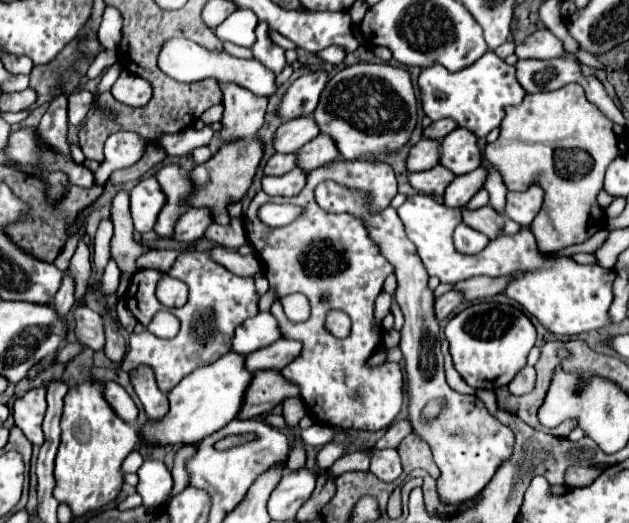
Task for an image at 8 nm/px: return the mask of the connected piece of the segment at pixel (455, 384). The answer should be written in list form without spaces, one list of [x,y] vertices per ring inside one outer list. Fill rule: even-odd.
[[[443,341],[441,351],[443,351],[443,355],[445,355],[445,373],[447,373],[447,383],[449,383],[457,393],[467,393],[467,395],[475,393],[475,389],[469,387],[469,385],[463,381],[463,377],[455,371],[453,361],[451,361],[451,355],[449,355],[449,343],[447,343],[447,341]]]

